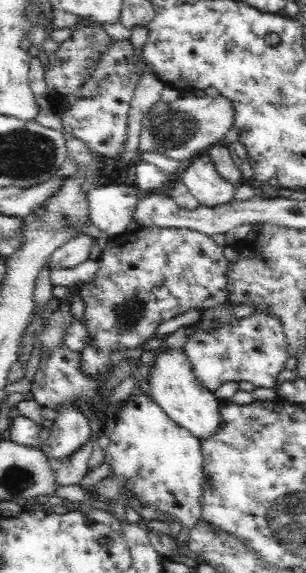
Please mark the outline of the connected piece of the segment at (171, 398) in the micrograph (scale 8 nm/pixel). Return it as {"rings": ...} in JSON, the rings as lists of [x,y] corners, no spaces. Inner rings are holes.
{"rings":[[[183,351],[160,354],[150,369],[148,382],[150,397],[178,426],[185,428],[200,442],[214,439],[222,426],[220,402],[211,390],[202,387],[194,377],[188,358]]]}

